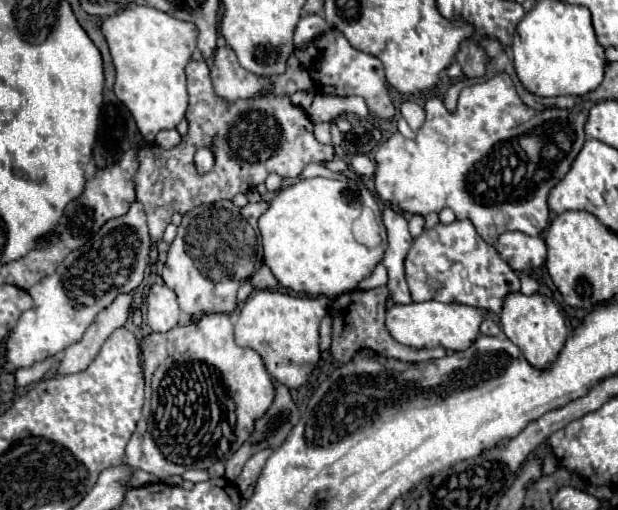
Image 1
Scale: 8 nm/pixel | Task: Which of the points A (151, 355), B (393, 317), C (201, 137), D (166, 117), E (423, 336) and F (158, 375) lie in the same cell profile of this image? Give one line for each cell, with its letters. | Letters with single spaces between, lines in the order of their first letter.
A F
B E
C
D

